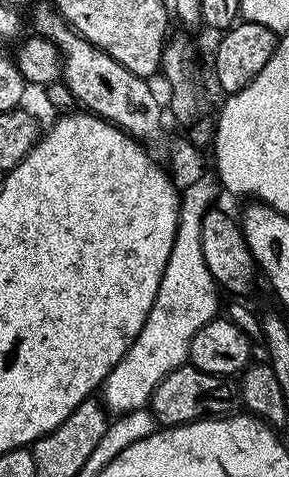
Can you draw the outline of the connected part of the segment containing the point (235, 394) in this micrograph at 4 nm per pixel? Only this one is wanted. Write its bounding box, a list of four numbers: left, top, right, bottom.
[151,362,242,426]

